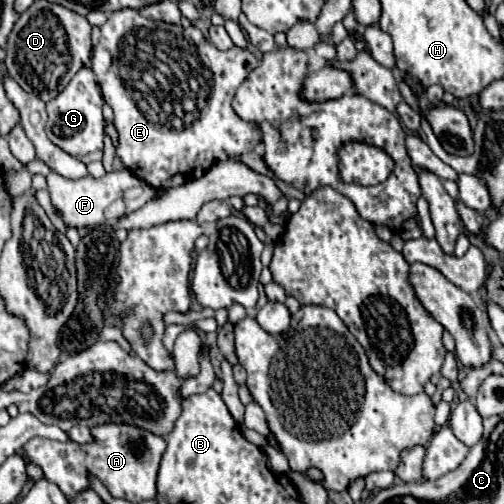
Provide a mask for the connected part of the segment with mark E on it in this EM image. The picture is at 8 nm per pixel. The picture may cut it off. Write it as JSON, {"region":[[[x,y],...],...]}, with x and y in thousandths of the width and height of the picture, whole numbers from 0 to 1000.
{"region":[[[240,18],[216,30],[216,42],[200,54],[200,81],[196,89],[185,97],[185,141],[192,149],[192,161],[204,177],[208,200],[224,212],[224,244],[236,268],[236,288],[232,288],[232,315],[244,323],[244,331],[252,331],[256,339],[264,339],[276,355],[284,355],[288,363],[296,363],[308,375],[335,375],[335,371],[351,371],[363,367],[375,351],[395,351],[399,343],[407,343],[419,323],[438,319],[454,308],[470,312],[470,308],[486,308],[494,300],[502,300],[514,284],[518,284],[518,260],[510,260],[510,252],[502,252],[502,244],[486,244],[478,236],[470,236],[466,220],[458,216],[458,196],[466,188],[466,181],[474,177],[474,169],[486,161],[486,153],[494,149],[494,141],[502,141],[502,133],[510,133],[510,117],[498,101],[478,97],[478,93],[462,93],[454,101],[431,101],[431,93],[423,93],[423,85],[415,85],[403,65],[391,54],[359,54],[359,50],[339,50],[339,46],[323,46],[323,42],[300,42],[280,34],[268,18]]]}

